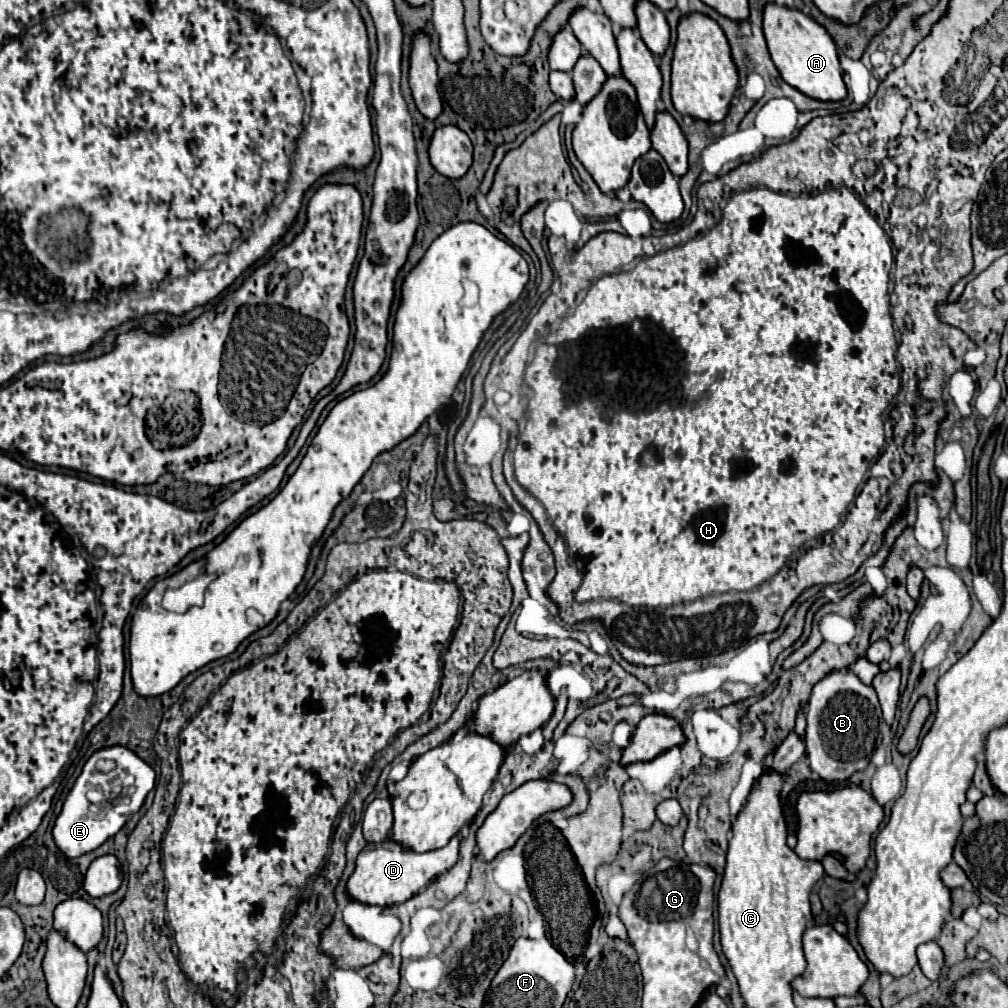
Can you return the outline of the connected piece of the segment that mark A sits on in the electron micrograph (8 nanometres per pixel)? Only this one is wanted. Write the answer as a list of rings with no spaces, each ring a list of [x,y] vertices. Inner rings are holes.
[[[767,4],[763,14],[763,32],[767,38],[767,46],[771,58],[781,74],[781,78],[803,92],[809,98],[821,102],[841,102],[847,96],[847,88],[843,82],[843,70],[839,64],[839,54],[833,38],[827,34],[823,26],[819,26],[811,16],[805,16],[799,10]]]

